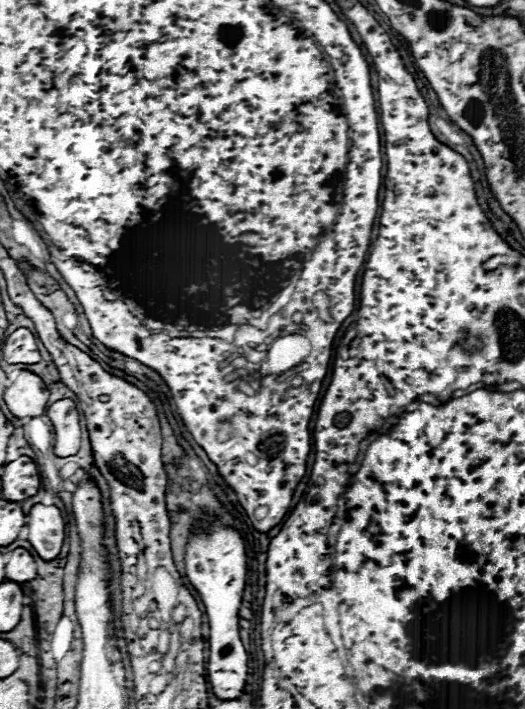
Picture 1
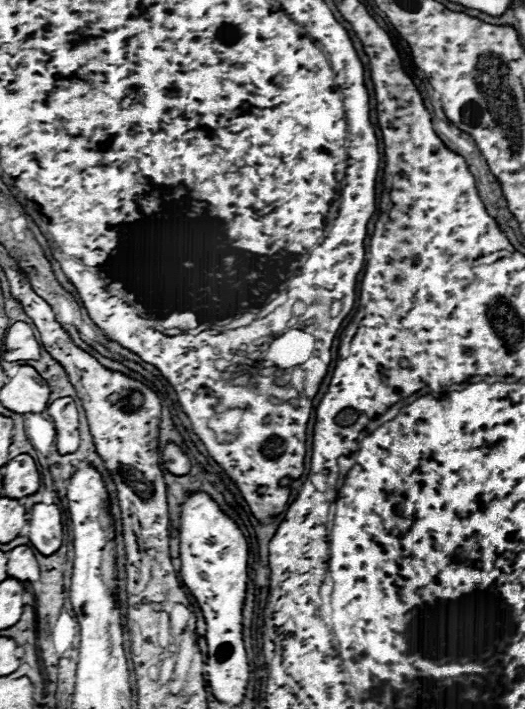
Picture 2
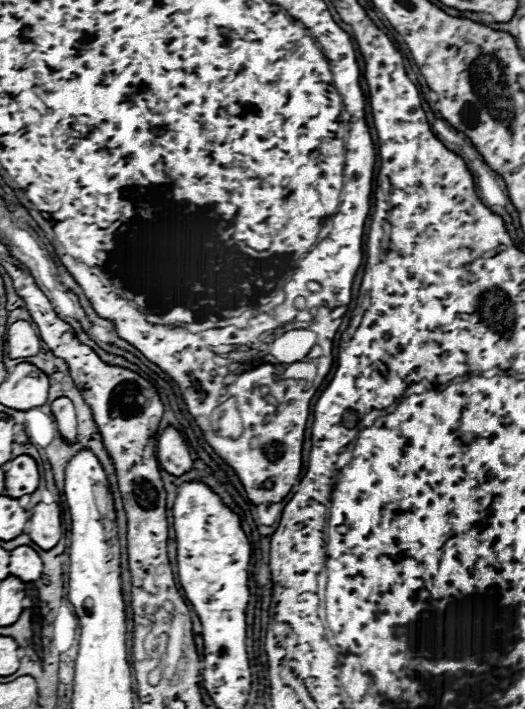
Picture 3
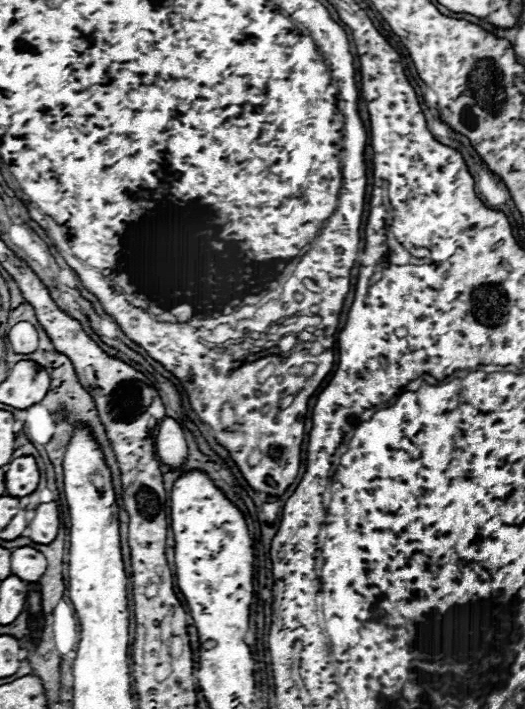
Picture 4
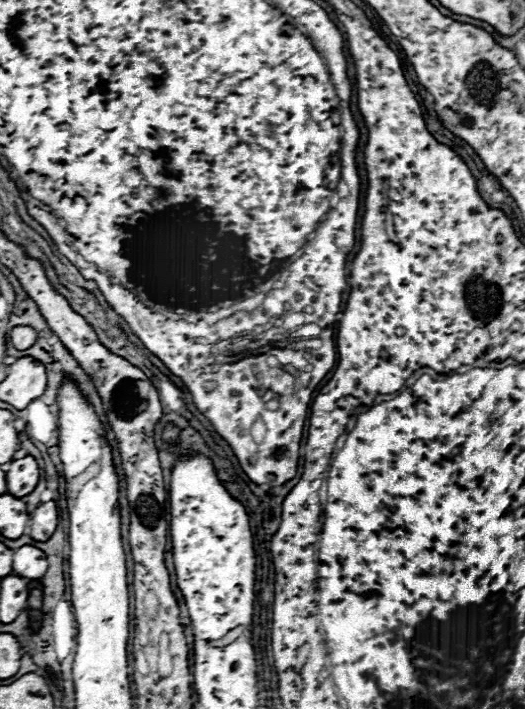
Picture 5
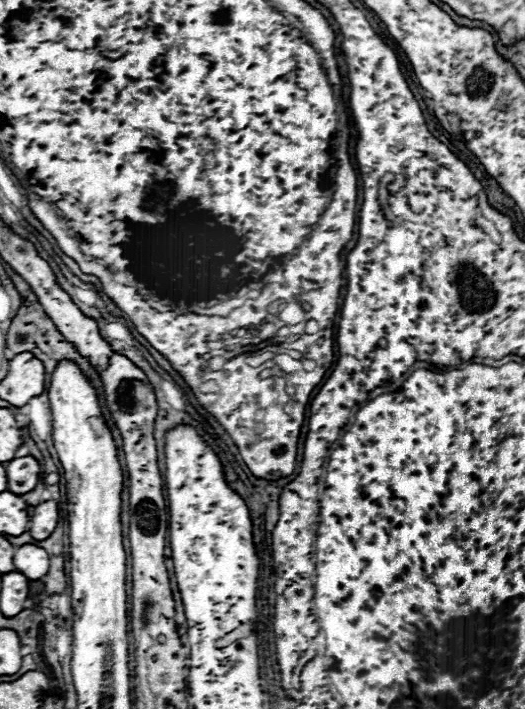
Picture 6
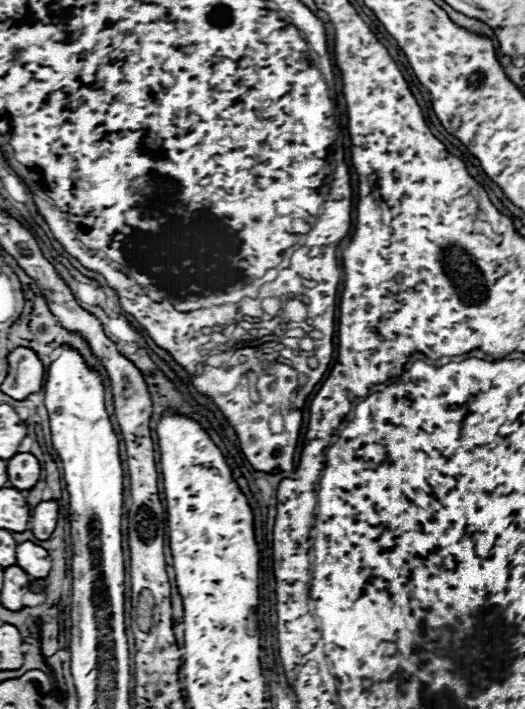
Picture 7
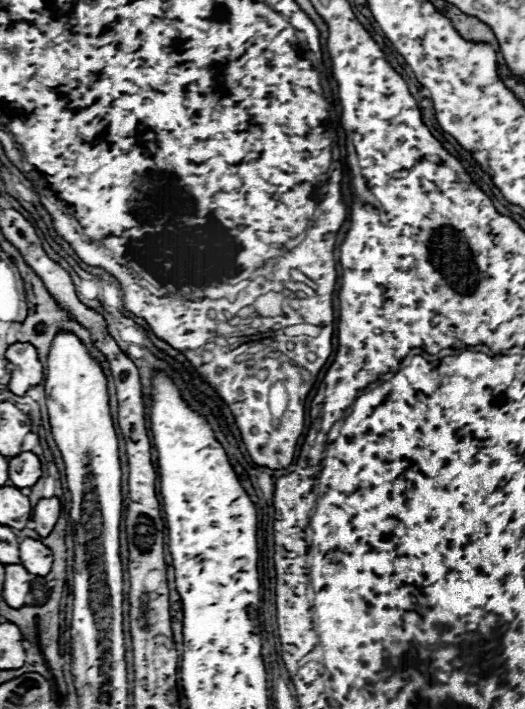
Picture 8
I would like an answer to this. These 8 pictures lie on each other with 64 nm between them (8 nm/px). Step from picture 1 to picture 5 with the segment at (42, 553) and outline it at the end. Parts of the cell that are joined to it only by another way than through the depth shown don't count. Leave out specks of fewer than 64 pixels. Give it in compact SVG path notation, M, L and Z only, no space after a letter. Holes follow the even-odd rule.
M50 500L46 504L40 504L34 510L34 514L27 522L24 534L38 542L46 542L54 534L56 526L58 526L58 510L56 510L56 502Z

